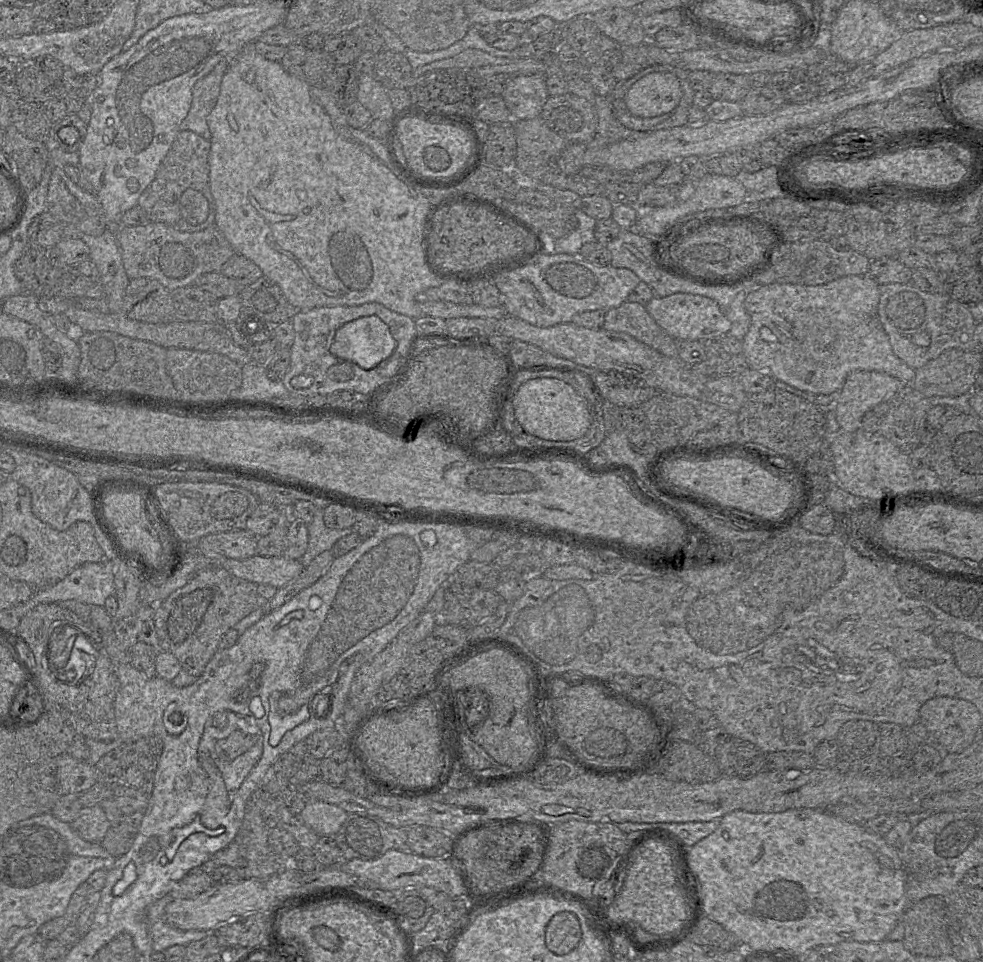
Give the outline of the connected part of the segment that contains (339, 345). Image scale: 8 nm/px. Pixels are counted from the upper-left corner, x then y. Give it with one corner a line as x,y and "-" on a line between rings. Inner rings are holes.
378,316
360,317
335,332
330,353
364,370
377,367
396,347
389,327

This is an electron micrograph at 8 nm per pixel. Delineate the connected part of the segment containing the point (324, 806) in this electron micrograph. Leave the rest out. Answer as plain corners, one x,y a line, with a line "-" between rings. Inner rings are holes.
308,800
300,819
319,836
334,836
347,819
341,807
319,800

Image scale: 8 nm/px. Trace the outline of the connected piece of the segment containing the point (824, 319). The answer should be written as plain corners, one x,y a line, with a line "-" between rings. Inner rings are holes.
869,274
848,275
840,277
821,285
801,285
789,283
772,283
764,286
750,287
745,300
745,309
751,317
751,324
747,334
742,340
742,355
749,364
749,368
760,373
771,375
775,381
782,381
796,389
814,394
837,395
842,389
847,376
854,371
880,371
901,380
904,384
912,384
915,377
915,369
906,364
894,353
889,337
883,328
878,314
880,299
880,285

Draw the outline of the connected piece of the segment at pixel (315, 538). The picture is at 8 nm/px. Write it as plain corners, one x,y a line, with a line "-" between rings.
316,508
314,518
308,524
308,546
304,555
299,559
306,568
312,560
324,551
331,550
341,538
349,535
350,529
330,529
323,520
323,508

